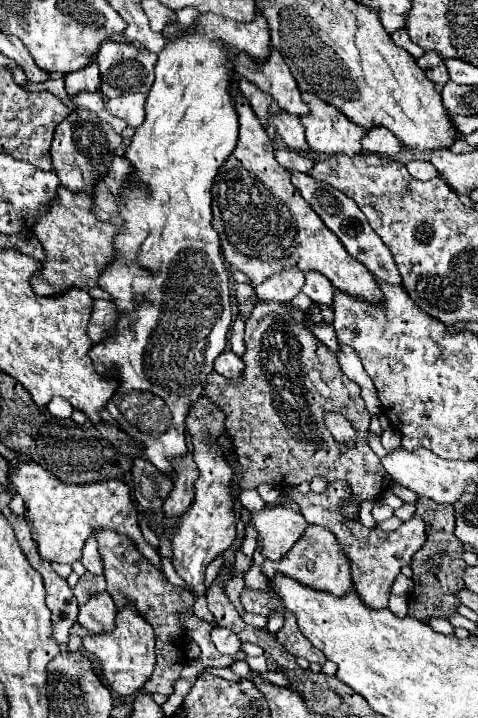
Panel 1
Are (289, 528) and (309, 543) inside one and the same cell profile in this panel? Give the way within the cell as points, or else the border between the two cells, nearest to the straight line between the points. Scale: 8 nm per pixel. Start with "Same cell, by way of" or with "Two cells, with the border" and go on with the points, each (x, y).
Two cells, with the border (267, 559), (278, 561), (285, 555), (288, 555), (294, 544), (304, 535), (306, 528), (311, 525)

